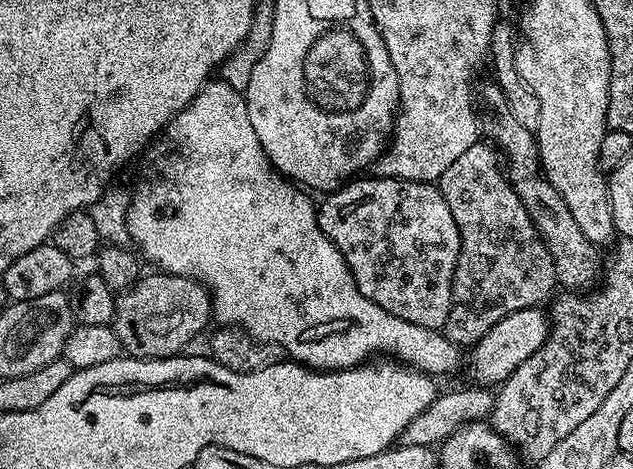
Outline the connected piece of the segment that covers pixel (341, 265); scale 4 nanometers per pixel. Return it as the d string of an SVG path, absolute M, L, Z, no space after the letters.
M220 80L206 82L201 91L191 100L191 104L187 104L183 112L176 114L165 125L165 129L145 147L140 155L140 162L141 175L138 176L137 183L131 186L132 198L130 210L127 212L127 228L132 238L132 245L136 247L140 257L146 263L154 262L157 265L154 267L160 268L164 273L194 278L196 282L201 283L209 292L212 317L216 321L218 318L221 326L235 326L253 338L259 339L260 342L279 344L292 361L299 362L311 370L346 370L352 366L368 363L378 356L388 356L390 359L408 364L412 369L430 376L453 374L460 366L462 369L462 347L449 342L444 332L423 328L407 320L399 320L399 316L391 316L391 312L379 308L375 300L367 300L367 296L359 292L347 268L347 260L343 260L339 248L335 248L335 244L323 232L323 228L319 228L315 202L308 198L310 195L300 185L294 184L273 167L267 152L263 150L263 144L259 144L259 136L255 136L255 128L251 128L251 116L247 116L247 104L242 91L231 88L226 82Z

